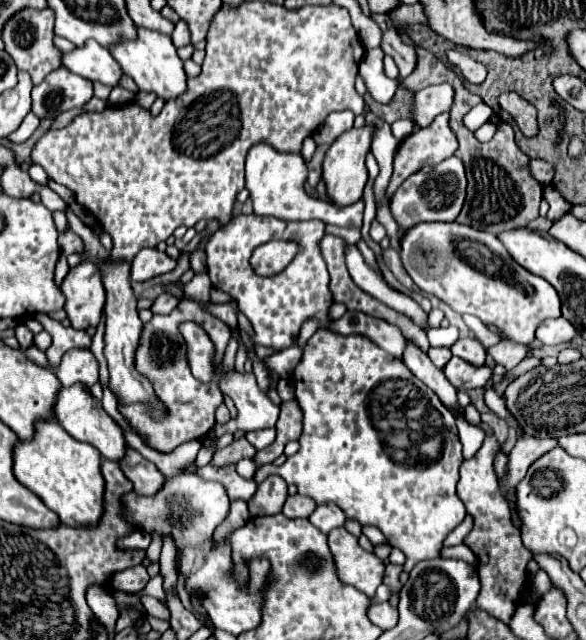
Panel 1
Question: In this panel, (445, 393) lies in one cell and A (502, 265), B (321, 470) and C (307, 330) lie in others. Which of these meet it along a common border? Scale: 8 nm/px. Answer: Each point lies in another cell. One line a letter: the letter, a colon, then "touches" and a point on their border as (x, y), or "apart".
A: apart
B: touches (428, 388)
C: apart

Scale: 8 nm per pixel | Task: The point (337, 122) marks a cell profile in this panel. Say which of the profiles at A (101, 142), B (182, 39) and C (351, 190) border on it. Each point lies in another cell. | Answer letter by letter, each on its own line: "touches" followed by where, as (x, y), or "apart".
A: touches (333, 112)
B: apart
C: touches (340, 135)

